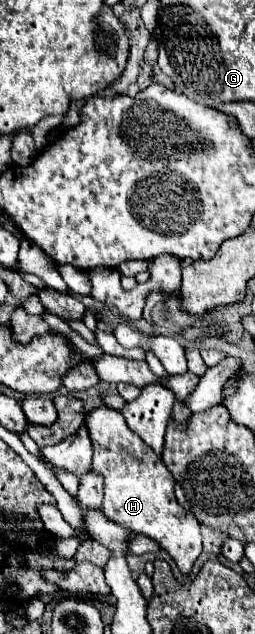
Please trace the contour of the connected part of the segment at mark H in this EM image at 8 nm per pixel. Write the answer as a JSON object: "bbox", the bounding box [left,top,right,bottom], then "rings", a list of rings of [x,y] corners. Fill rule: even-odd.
{"bbox":[84,405,202,575],"rings":[[[100,405],[86,413],[84,425],[94,449],[92,471],[104,477],[102,513],[110,521],[118,521],[118,525],[150,537],[160,549],[168,551],[182,575],[188,575],[202,553],[202,537],[196,517],[184,511],[174,497],[172,473],[168,473],[162,459],[128,429],[120,411]]]}

